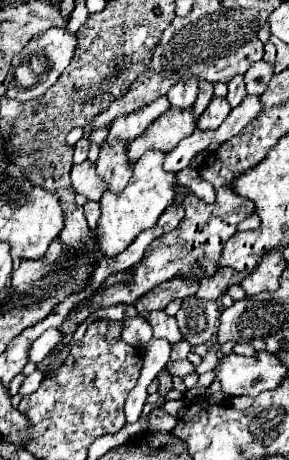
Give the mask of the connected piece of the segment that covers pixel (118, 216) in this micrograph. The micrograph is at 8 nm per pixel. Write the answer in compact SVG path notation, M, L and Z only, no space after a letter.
M160 151L144 153L142 159L134 165L134 175L132 175L128 187L124 189L124 193L110 195L110 191L106 191L102 195L102 199L100 199L102 217L94 231L96 231L98 247L106 257L118 255L132 243L132 239L136 239L136 235L140 231L154 227L158 217L174 201L176 177L174 177L174 173L168 173L162 169L162 161L164 161L164 153L160 153Z

